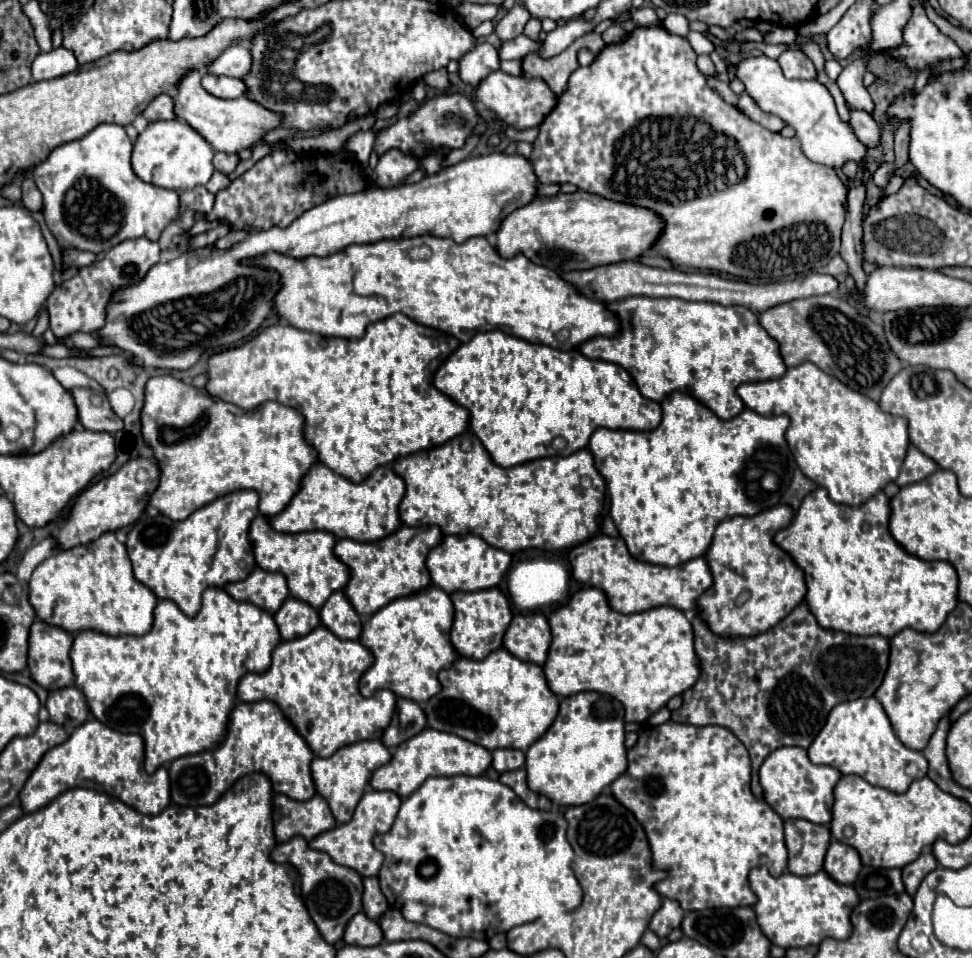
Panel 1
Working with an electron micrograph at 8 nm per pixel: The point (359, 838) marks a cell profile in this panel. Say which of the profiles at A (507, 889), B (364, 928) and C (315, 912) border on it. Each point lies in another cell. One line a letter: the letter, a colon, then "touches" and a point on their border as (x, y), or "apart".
A: touches (382, 833)
B: apart
C: touches (333, 859)

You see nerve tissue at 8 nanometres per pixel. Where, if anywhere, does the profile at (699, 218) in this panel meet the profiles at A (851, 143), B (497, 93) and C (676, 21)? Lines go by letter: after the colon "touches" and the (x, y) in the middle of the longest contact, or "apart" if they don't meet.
A: touches (811, 159)
B: touches (548, 113)
C: touches (671, 33)

